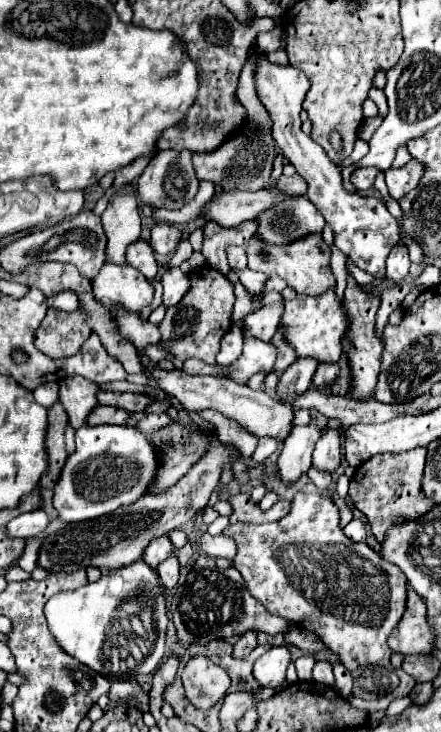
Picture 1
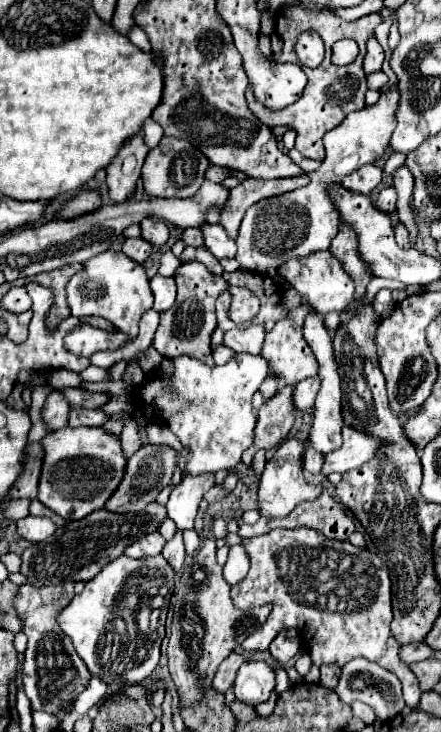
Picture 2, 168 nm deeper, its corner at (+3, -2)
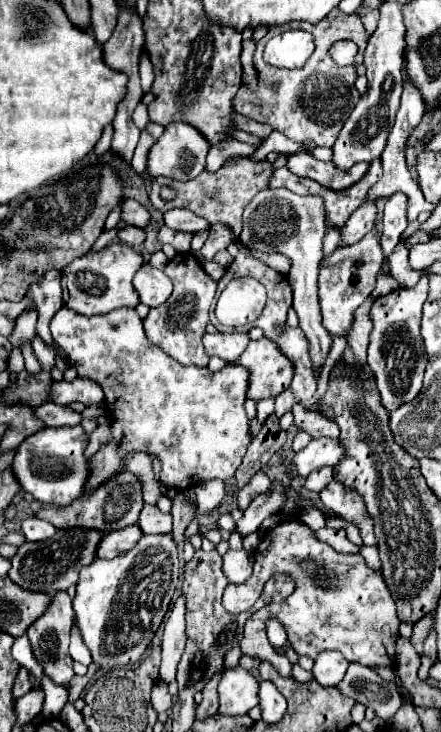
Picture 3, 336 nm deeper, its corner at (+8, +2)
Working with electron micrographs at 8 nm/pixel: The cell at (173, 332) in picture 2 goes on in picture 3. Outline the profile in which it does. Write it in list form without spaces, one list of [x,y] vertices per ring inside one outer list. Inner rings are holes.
[[[178,253],[166,267],[164,273],[170,277],[174,283],[174,293],[170,299],[156,307],[150,309],[150,313],[144,319],[144,329],[148,339],[158,345],[164,353],[180,361],[182,365],[196,365],[196,367],[206,367],[208,357],[204,357],[204,345],[202,345],[202,335],[206,333],[208,325],[208,309],[216,293],[216,283],[212,277],[202,269],[202,265],[196,261],[192,253]]]

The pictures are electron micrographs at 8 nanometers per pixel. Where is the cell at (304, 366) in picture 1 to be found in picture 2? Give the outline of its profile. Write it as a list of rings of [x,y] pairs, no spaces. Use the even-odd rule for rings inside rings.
[[[281,385],[281,389],[271,397],[271,399],[265,399],[263,405],[259,407],[257,411],[257,427],[255,427],[255,439],[253,439],[253,445],[243,453],[243,463],[245,465],[251,465],[253,461],[253,455],[257,449],[273,449],[277,447],[289,433],[289,429],[293,427],[293,421],[295,421],[295,403],[293,403],[293,391],[295,387],[293,385]]]

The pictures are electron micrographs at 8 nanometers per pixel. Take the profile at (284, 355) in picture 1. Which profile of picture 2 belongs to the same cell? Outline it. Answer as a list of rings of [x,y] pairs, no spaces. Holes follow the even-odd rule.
[[[269,373],[267,377],[265,377],[265,381],[261,383],[261,387],[259,387],[259,391],[263,393],[263,397],[273,397],[273,393],[279,389],[279,377],[277,375],[273,375],[273,373]]]

